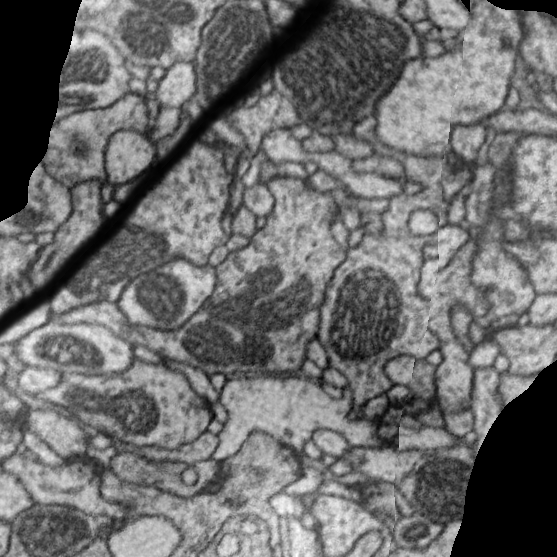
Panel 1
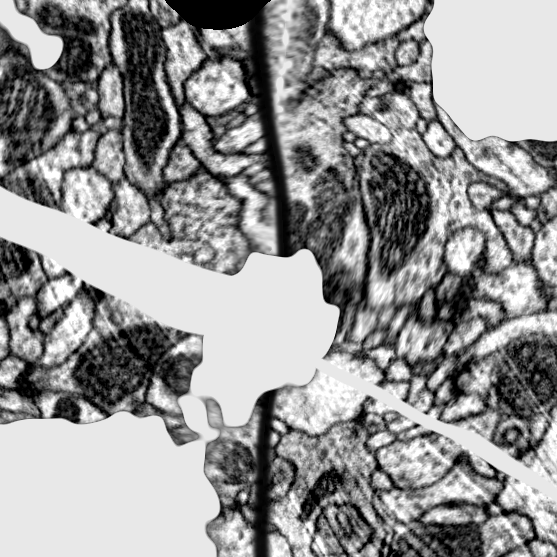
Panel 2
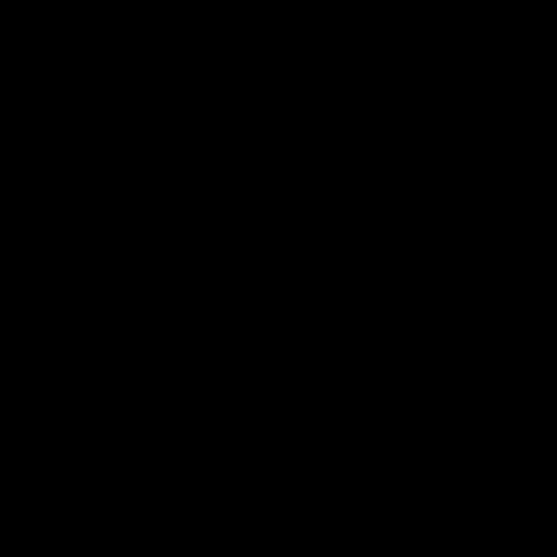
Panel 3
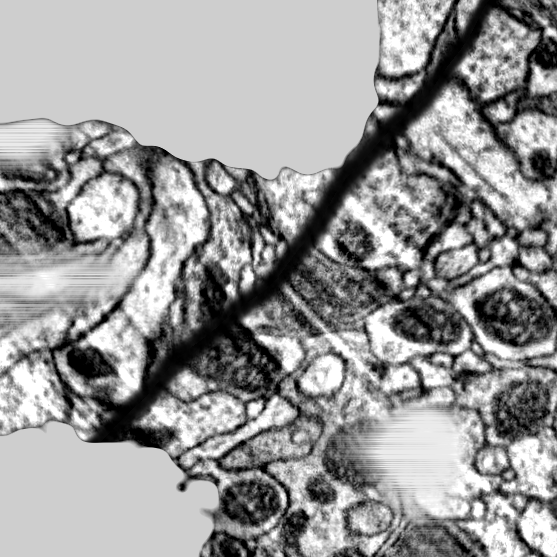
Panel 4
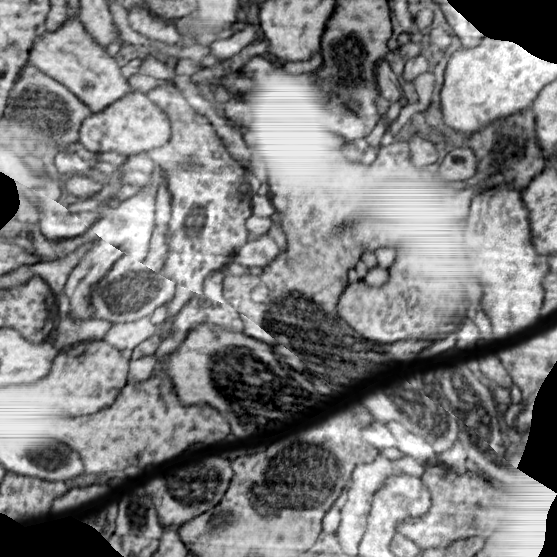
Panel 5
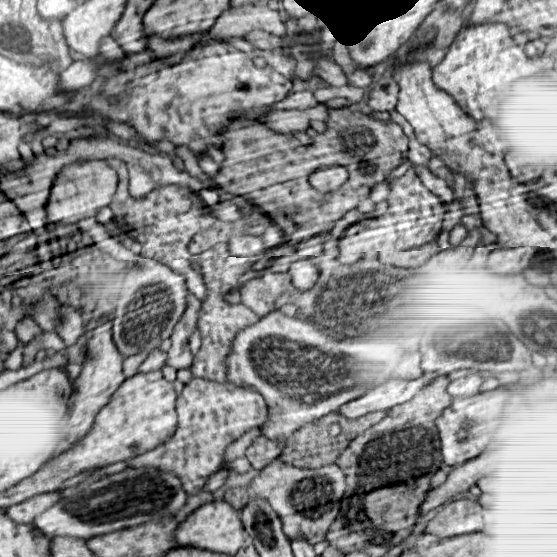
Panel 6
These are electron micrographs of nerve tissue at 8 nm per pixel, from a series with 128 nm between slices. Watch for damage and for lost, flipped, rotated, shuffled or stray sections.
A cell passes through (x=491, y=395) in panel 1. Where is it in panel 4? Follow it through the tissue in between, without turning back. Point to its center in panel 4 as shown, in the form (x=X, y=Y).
(x=485, y=227)

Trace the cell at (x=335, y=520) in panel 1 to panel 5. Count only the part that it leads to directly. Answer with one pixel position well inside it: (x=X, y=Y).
(x=408, y=498)

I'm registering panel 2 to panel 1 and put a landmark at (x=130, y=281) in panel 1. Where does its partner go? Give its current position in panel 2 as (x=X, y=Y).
(x=146, y=377)

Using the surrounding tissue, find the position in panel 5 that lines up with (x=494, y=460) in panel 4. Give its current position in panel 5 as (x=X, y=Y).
(x=411, y=545)

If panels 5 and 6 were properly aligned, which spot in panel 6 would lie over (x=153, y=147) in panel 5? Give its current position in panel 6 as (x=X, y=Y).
(x=103, y=204)

